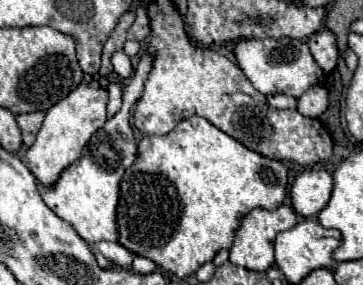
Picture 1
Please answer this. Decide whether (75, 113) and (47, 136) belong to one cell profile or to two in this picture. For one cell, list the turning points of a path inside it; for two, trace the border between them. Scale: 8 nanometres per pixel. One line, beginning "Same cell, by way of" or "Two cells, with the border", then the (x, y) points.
Same cell, by way of (59, 122)

